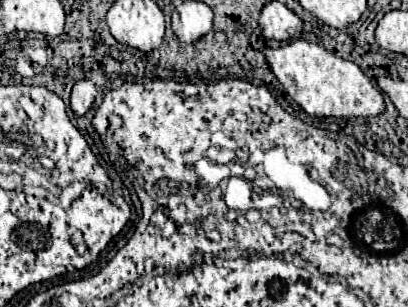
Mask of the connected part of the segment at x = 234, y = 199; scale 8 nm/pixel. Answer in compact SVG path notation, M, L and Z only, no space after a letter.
M232 177L225 190L224 201L230 209L245 211L245 204L240 202L245 202L243 197L249 198L249 195L247 187L244 187L244 178Z

